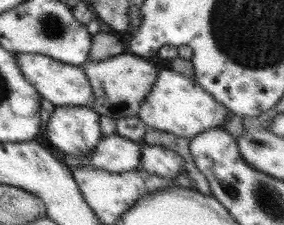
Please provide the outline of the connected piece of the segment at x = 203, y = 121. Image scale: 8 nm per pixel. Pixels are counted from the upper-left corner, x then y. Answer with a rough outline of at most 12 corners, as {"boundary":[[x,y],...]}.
{"boundary":[[161,69],[136,115],[189,140],[227,109],[197,79]]}

